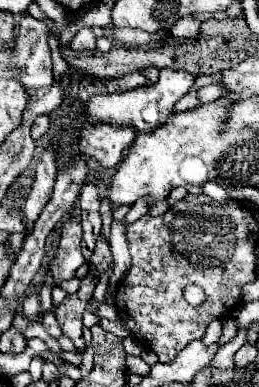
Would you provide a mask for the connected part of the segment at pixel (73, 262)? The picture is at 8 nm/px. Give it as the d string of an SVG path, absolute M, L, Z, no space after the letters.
M74 214L70 220L62 224L60 246L58 246L60 250L52 260L52 274L56 284L68 278L74 278L74 272L78 270L78 266L86 264L80 242L82 242L82 226L78 220L78 214Z

